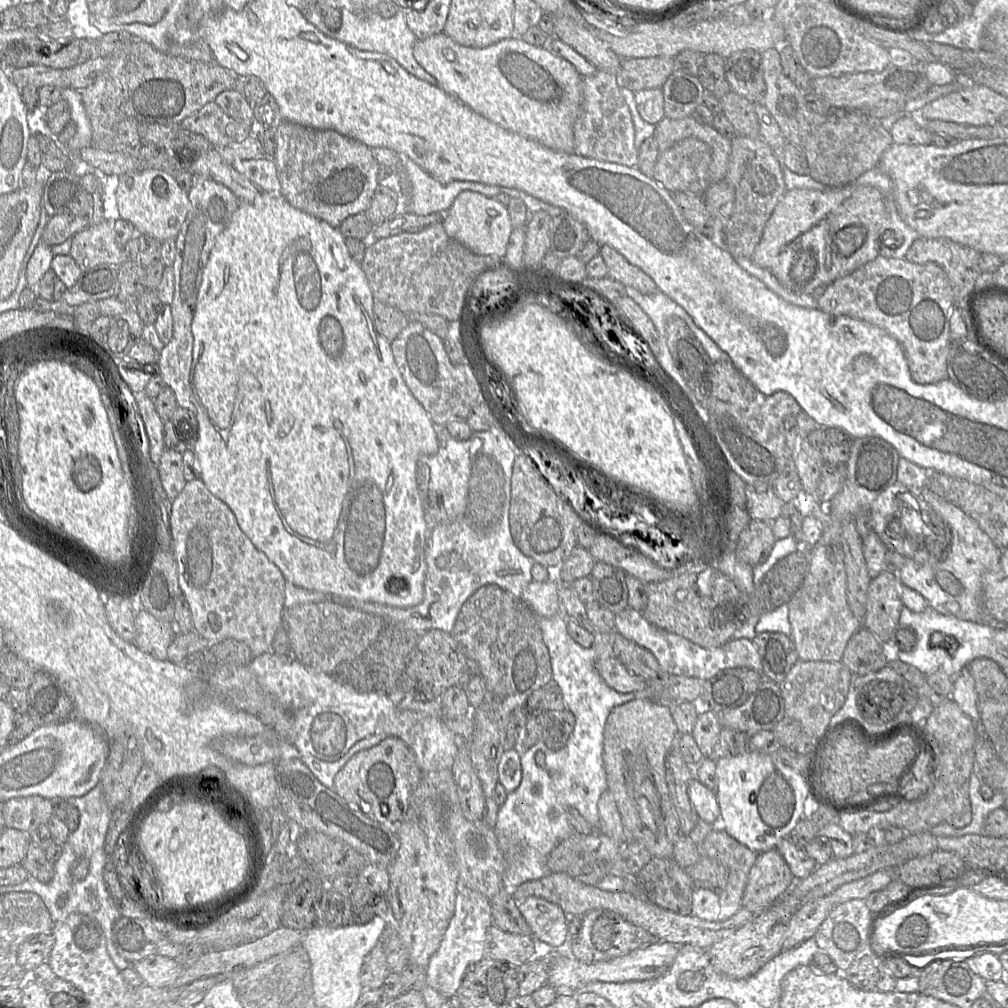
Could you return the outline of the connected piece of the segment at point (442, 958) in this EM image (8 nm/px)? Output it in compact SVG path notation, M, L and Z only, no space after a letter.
M458 873L455 912L439 948L432 955L426 967L426 985L440 994L456 994L466 968L484 957L485 940L491 925L492 909L490 900L477 891L460 887Z

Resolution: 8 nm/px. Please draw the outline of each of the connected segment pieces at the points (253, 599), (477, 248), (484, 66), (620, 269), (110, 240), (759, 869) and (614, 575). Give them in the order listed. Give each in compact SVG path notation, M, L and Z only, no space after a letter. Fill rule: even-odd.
M201 479L186 482L172 501L171 533L178 582L190 607L193 631L208 645L225 639L244 642L249 646L253 658L270 652L274 637L282 626L286 579L279 568L242 532L231 509L216 498Z
M465 190L458 194L445 213L442 224L446 234L477 255L504 257L513 230L507 206L481 193Z
M444 32L417 40L415 60L433 76L437 86L456 97L474 112L502 128L534 140L554 151L574 153L574 124L580 115L584 78L567 60L545 47L535 47L519 36L501 40L486 48L469 48L453 41Z
M601 245L599 253L608 269L608 277L631 286L643 294L659 291L657 285L644 271L630 264L624 256L609 245Z
M105 220L72 237L69 255L82 272L100 264L120 265L124 261L123 248L115 240L113 223Z
M776 848L758 854L749 873L742 907L753 914L760 914L787 892L794 882L788 864Z
M599 561L590 574L594 599L614 614L629 607L626 576L623 569Z

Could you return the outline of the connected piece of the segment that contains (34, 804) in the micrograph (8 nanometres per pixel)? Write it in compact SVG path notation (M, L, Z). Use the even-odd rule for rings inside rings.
M41 796L16 797L4 801L5 826L27 834L39 825L47 825L52 816L52 800Z

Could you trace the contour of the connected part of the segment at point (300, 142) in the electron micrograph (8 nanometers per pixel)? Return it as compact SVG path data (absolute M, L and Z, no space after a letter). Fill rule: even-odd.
M283 121L276 129L276 151L272 159L281 184L281 196L293 207L339 228L348 216L364 213L378 185L380 165L374 159L371 148L346 137L335 130L317 130L300 124Z

